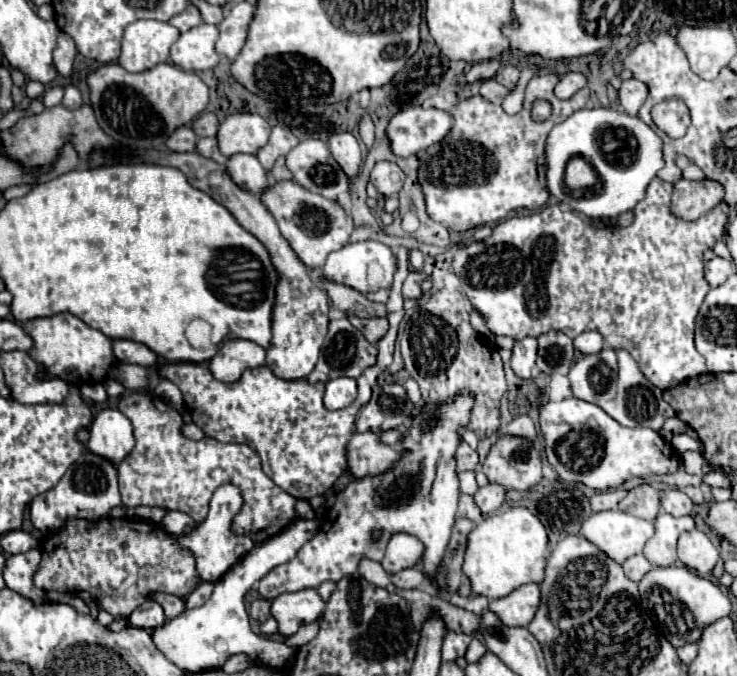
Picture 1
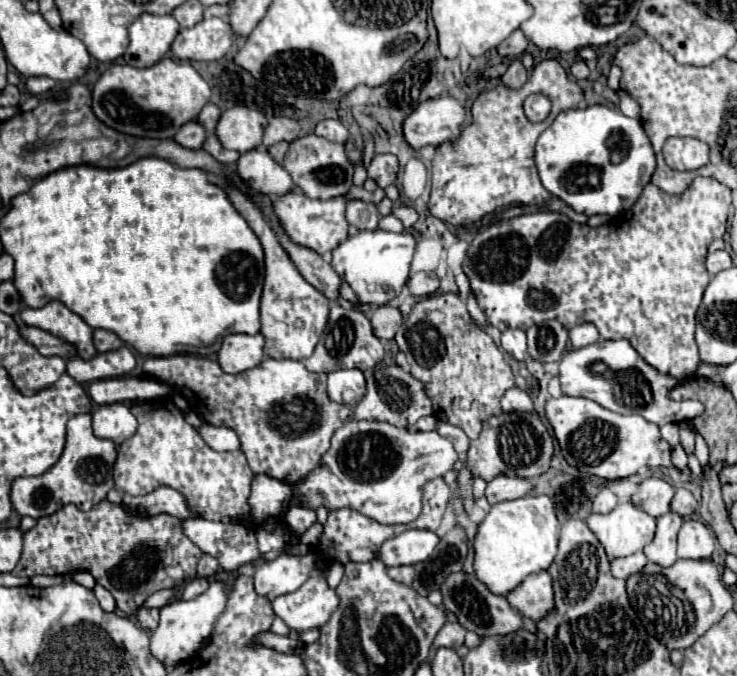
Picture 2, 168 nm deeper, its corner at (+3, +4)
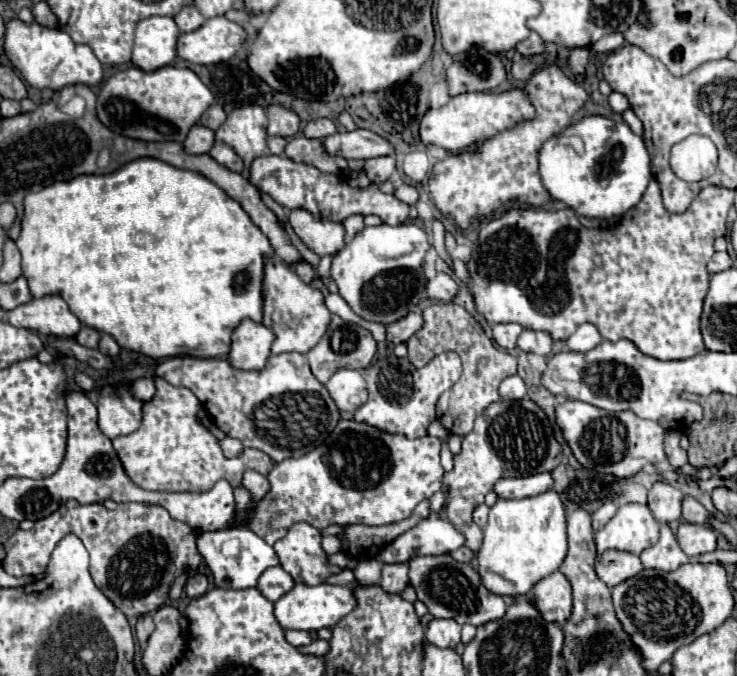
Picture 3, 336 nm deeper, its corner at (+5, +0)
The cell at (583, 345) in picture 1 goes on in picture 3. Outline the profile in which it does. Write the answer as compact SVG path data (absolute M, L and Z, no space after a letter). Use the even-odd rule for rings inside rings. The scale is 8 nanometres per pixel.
M582 323L582 325L566 339L566 345L570 347L570 351L586 353L586 351L590 351L592 347L596 347L600 341L602 341L602 337L600 337L598 329L596 329L592 323Z

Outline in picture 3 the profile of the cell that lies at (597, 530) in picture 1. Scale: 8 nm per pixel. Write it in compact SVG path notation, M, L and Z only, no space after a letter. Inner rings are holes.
M622 505L618 513L600 531L596 531L594 537L598 553L618 549L640 555L644 549L656 543L658 529L660 523L654 519L646 505Z

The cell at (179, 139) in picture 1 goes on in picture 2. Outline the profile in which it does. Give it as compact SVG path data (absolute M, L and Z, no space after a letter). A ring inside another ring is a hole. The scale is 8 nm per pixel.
M190 121L190 123L182 125L182 129L176 133L174 141L188 149L200 149L206 141L206 129L198 121Z

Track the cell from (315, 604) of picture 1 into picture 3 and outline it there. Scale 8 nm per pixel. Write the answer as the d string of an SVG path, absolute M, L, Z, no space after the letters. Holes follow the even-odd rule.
M298 583L294 585L292 591L282 595L276 605L274 605L274 615L278 623L284 629L298 629L298 631L318 631L322 627L334 627L344 615L348 615L356 607L356 599L350 587L340 587L340 585L304 585Z

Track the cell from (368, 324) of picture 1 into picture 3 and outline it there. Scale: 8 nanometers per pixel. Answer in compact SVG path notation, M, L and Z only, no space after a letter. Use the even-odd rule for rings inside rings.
M408 313L404 319L398 319L396 323L386 325L386 341L398 345L406 343L418 329L422 327L422 315L418 313Z

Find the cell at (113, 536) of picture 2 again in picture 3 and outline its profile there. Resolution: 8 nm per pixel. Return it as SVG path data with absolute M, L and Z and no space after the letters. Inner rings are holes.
M74 499L66 501L64 505L60 505L58 511L54 511L50 517L44 517L40 521L34 523L34 527L30 531L22 531L18 529L6 543L6 559L2 561L2 569L8 575L14 577L38 577L44 575L44 571L48 569L48 559L56 547L56 543L68 535L74 533L84 547L90 553L90 575L96 583L96 587L126 615L126 617L140 617L146 613L156 611L158 607L162 607L168 601L168 589L172 585L172 579L176 579L178 575L182 575L184 571L196 571L198 565L202 563L202 555L196 549L196 531L192 535L194 529L190 529L186 523L176 521L170 517L170 513L160 507L160 505L146 505L146 503L120 503L114 511L106 509L100 503L94 505L80 505Z

